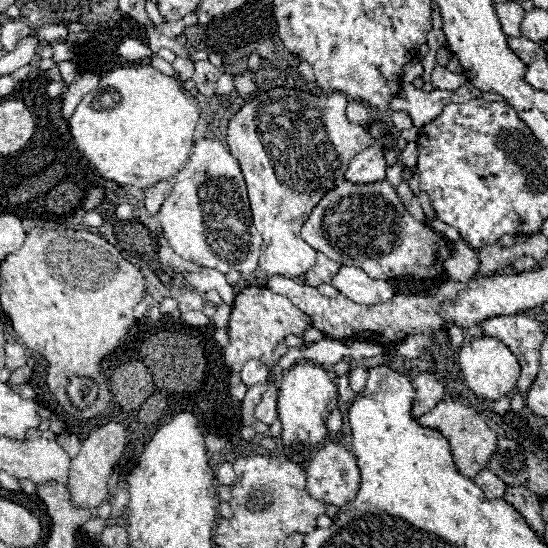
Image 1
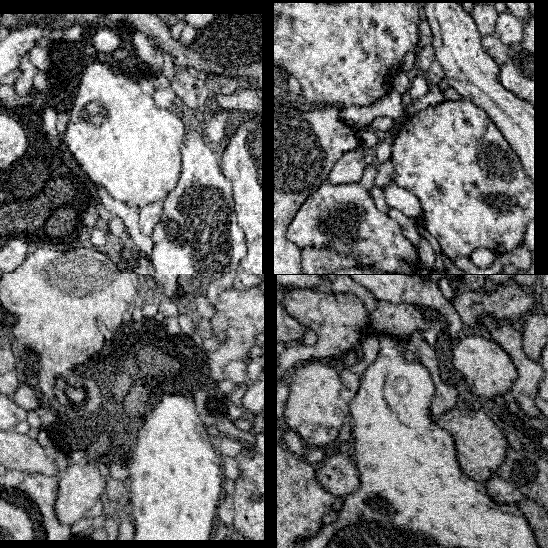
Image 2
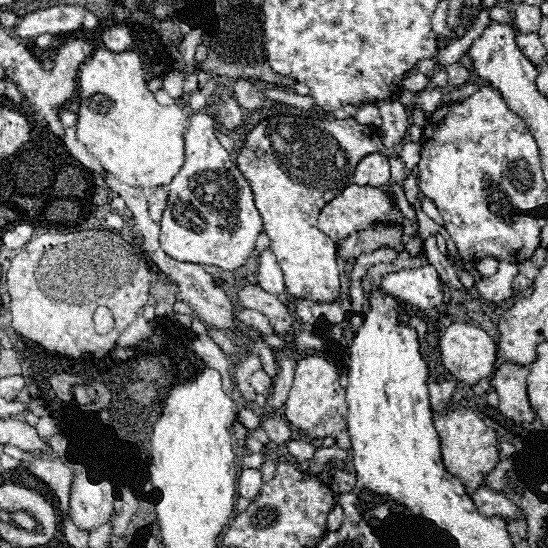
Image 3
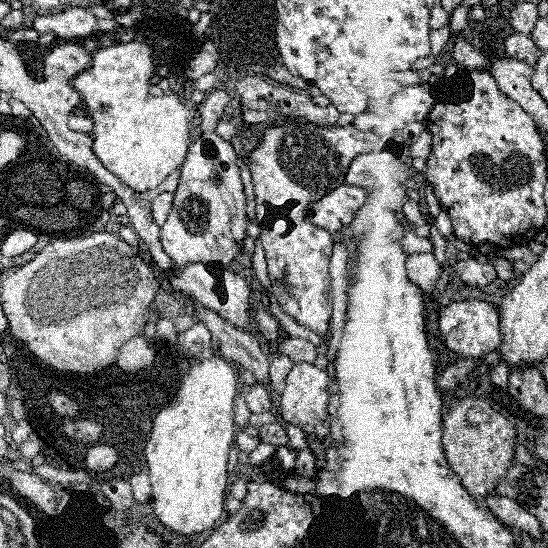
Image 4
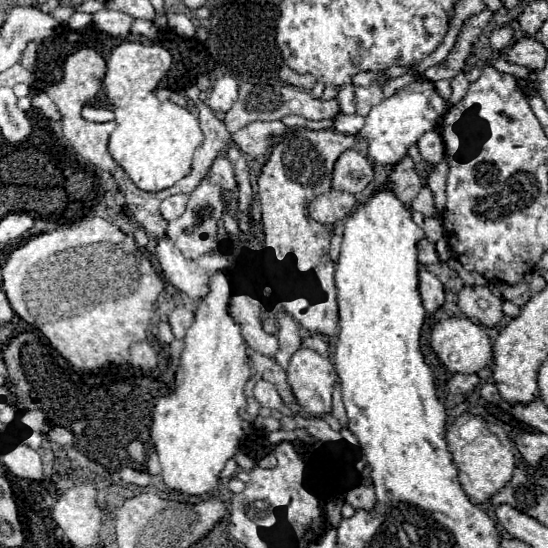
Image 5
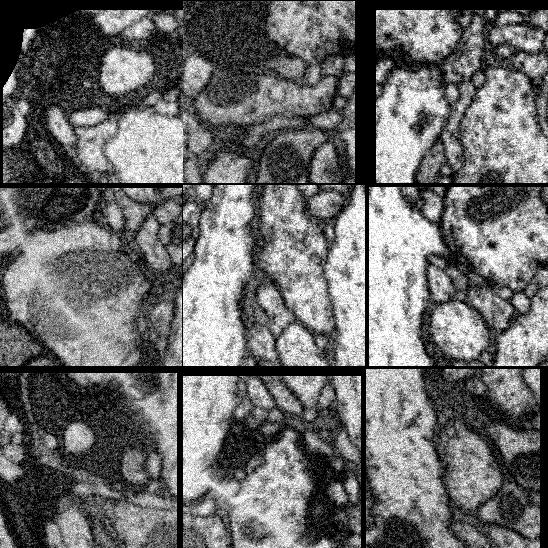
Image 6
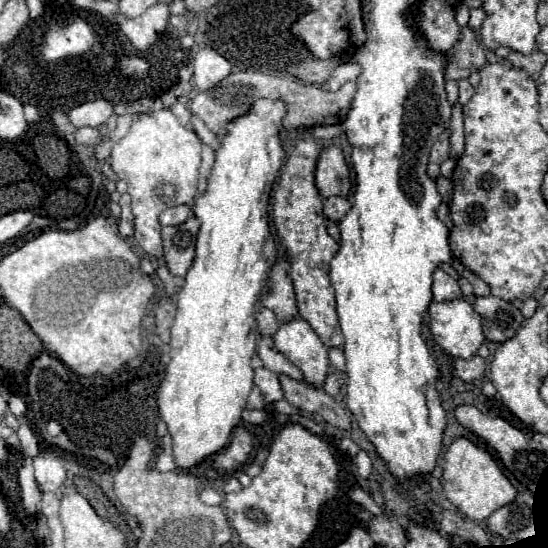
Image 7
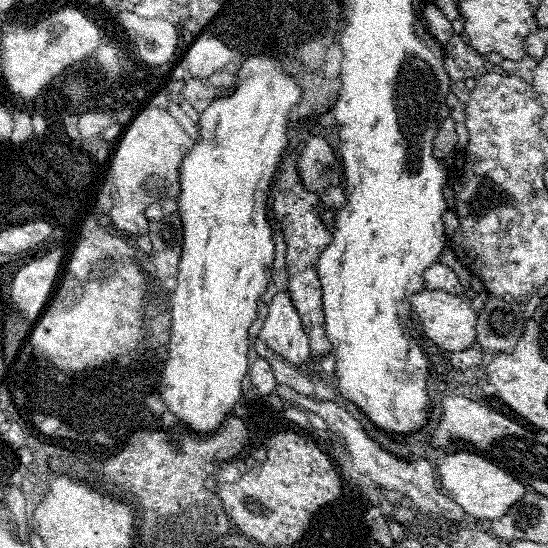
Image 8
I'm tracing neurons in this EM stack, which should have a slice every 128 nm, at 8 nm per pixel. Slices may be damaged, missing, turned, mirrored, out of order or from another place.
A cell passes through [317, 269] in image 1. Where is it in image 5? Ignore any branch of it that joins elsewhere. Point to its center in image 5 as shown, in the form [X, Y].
[403, 180]

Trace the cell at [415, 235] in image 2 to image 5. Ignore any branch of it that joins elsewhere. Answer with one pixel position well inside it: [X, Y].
[476, 302]

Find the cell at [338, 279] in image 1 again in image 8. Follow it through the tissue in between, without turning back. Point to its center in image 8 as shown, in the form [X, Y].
[438, 276]

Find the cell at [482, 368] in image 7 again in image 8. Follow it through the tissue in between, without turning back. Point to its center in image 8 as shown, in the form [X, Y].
[469, 358]

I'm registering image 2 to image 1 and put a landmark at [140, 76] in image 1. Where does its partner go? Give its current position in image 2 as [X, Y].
[123, 89]

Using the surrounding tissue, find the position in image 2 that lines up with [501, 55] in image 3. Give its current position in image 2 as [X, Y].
[469, 54]

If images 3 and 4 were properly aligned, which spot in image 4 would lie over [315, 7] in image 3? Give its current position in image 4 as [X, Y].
[322, 12]

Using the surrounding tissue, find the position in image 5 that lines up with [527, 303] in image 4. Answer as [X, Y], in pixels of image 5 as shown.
[522, 331]

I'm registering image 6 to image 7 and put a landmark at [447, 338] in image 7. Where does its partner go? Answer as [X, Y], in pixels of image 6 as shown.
[445, 336]

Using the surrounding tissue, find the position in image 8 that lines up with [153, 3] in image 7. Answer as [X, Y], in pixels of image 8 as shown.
[164, 10]

